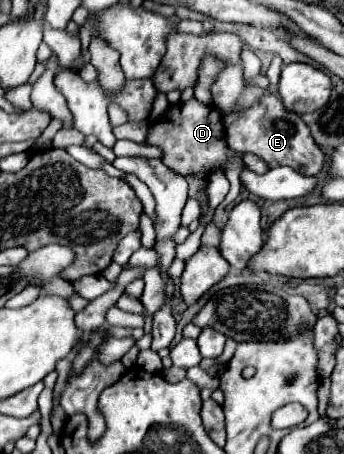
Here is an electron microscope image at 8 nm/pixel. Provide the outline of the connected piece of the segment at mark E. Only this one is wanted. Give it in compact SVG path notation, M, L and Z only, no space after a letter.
M275 94L261 98L259 104L241 112L241 118L229 128L227 144L239 154L251 152L259 156L263 162L267 162L269 168L291 166L291 168L299 168L307 176L315 176L325 166L325 156L321 148L315 144L315 140L311 138L309 128L305 126L301 116L287 112L283 104L279 104L279 98Z

